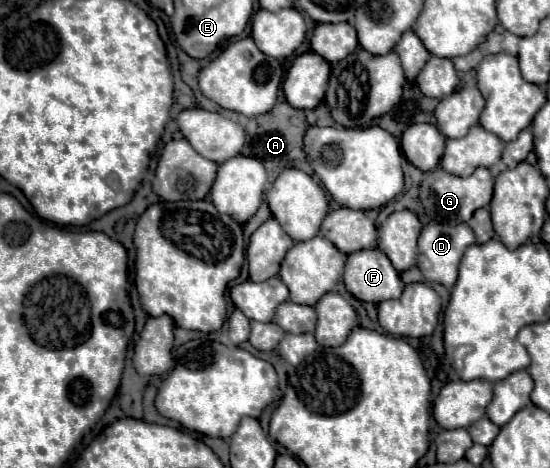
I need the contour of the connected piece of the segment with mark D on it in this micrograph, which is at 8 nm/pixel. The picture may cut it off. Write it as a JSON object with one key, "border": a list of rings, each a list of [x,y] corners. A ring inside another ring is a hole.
{"border":[[[429,223],[423,227],[421,237],[419,237],[419,259],[417,267],[421,269],[423,277],[433,283],[441,283],[447,289],[455,285],[457,279],[457,267],[463,257],[463,251],[475,243],[475,233],[467,223],[459,225],[443,225],[443,223]]]}

